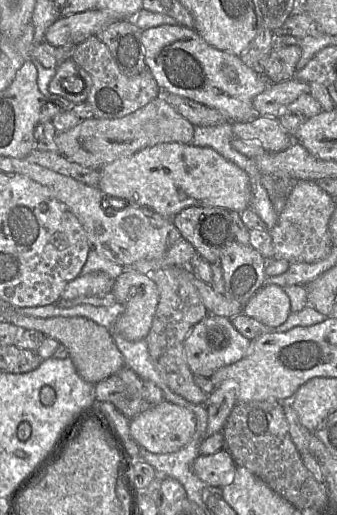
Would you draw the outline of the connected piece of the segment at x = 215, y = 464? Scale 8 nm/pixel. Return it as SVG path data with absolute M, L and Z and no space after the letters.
M226 449L212 455L199 455L193 462L192 471L211 486L224 487L233 480L236 464Z

